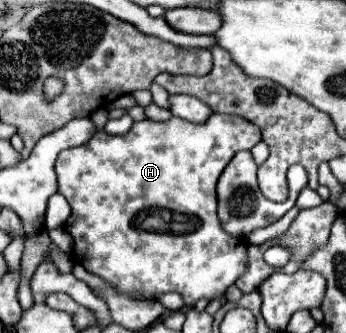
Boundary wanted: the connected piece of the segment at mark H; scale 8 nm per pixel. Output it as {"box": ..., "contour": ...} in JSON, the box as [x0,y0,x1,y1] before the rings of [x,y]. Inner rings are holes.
{"box":[56,109,260,308],"contour":[[[99,109],[92,114],[97,131],[86,144],[64,150],[56,160],[58,192],[66,196],[72,208],[66,228],[78,250],[78,254],[74,254],[76,262],[134,298],[156,300],[160,294],[174,290],[184,298],[188,308],[194,308],[194,304],[202,298],[208,302],[224,298],[226,290],[246,272],[248,240],[224,232],[216,214],[216,182],[236,152],[250,150],[260,142],[260,130],[240,116],[212,114],[204,124],[192,124],[176,116],[166,122],[142,120],[134,122],[130,132],[124,136],[110,136],[103,130],[108,111]],[[152,208],[186,214],[184,232],[140,230],[140,222],[136,222],[136,218],[142,210]]]}

